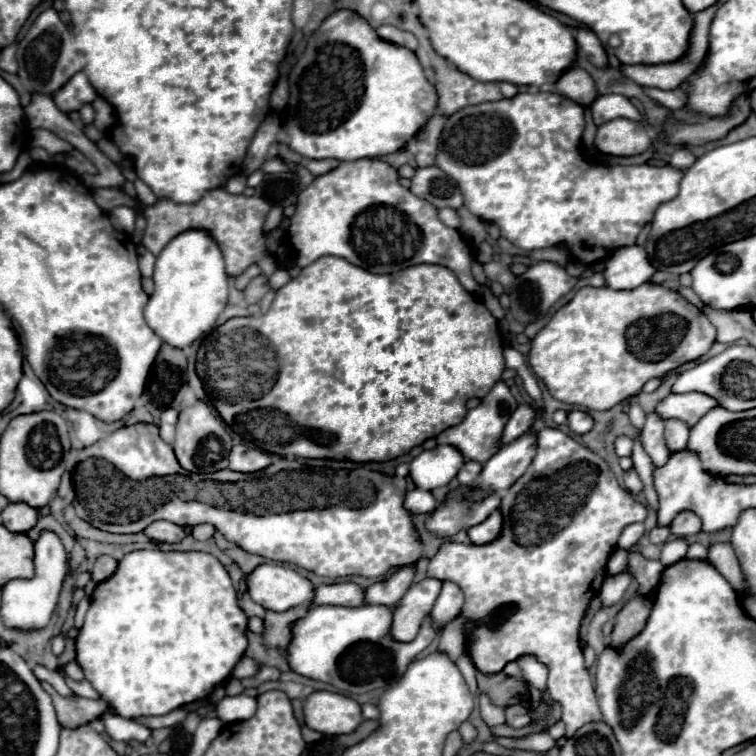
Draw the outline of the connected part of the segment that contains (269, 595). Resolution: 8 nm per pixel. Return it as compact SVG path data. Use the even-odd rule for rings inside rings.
M277 564L257 566L247 580L251 598L265 610L285 612L295 606L311 608L315 586L311 580L299 576L293 568Z

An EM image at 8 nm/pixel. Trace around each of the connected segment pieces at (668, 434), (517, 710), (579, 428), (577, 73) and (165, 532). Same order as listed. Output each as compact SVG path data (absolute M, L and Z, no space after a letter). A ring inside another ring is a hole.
M667 420L665 422L665 444L671 454L681 452L687 446L689 428L681 420Z
M509 706L507 710L505 710L505 716L507 716L507 726L511 726L511 728L523 728L523 726L527 726L529 722L531 722L531 716L529 716L529 712L523 708L523 706Z
M573 410L569 412L569 428L575 432L575 434L587 434L591 428L593 428L593 418L583 412L583 410Z
M569 68L559 82L555 84L557 90L571 98L573 102L581 104L581 106L591 106L593 100L597 98L597 88L595 88L595 80L581 68Z
M167 520L151 522L143 532L153 542L169 542L169 544L175 544L175 542L181 542L185 538L183 528L177 526L177 524L173 524L173 522L167 522Z

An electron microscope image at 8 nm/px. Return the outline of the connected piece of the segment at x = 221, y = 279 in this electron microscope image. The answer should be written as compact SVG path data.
M189 230L189 234L181 234L181 238L173 238L169 246L157 256L155 262L155 292L149 296L149 302L145 306L145 320L149 328L167 344L173 348L187 348L203 334L211 332L215 326L215 320L227 306L227 274L225 264L221 258L221 250L209 242L209 234L197 234L197 230Z

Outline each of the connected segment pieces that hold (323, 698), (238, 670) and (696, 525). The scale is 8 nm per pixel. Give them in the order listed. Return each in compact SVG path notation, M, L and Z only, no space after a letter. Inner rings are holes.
M313 692L305 700L305 722L321 734L351 734L361 722L361 706L337 692Z
M241 658L231 676L233 678L251 678L251 676L255 676L259 672L259 668L261 666L259 666L257 660L253 660L253 658Z
M685 510L673 518L673 522L669 524L669 530L671 530L671 534L675 534L679 538L687 538L687 536L693 536L701 530L701 520L697 514Z

